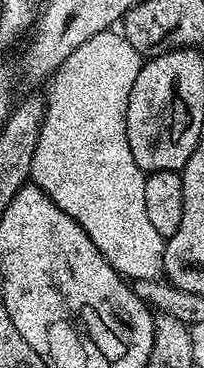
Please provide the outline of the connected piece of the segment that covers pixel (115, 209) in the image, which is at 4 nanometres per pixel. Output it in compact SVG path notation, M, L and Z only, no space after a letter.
M114 29L101 32L65 59L50 79L51 95L46 95L47 115L39 133L30 181L41 187L83 231L97 244L109 265L128 280L158 279L163 274L163 248L165 240L153 228L145 212L145 180L147 174L137 168L133 152L129 152L129 140L125 136L125 108L129 104L129 92L133 92L133 80L143 67L144 59L122 33Z

